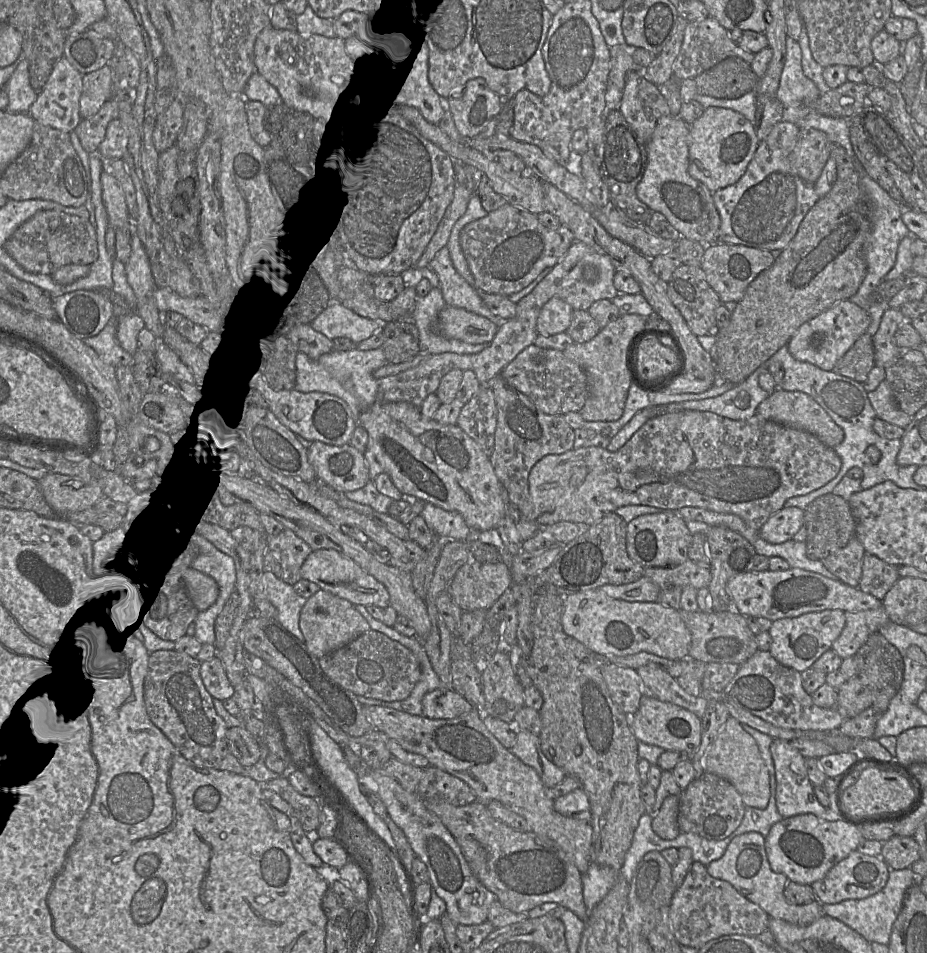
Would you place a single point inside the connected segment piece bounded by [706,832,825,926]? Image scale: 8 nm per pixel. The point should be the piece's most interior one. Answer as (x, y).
(745, 865)

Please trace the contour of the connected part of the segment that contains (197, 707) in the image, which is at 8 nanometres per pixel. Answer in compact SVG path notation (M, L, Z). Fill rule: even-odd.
M175 649L149 651L144 665L144 703L147 714L181 755L196 766L243 774L245 768L228 749L228 728L217 714L213 697L202 682L200 664L196 657Z

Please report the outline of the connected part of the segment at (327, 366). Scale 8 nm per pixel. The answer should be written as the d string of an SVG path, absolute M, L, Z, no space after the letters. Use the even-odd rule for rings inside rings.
M382 348L361 351L331 351L312 360L304 353L296 355L296 384L293 390L310 393L322 392L338 397L349 407L354 420L358 421L361 413L370 408L378 393L378 381L373 373L387 364Z

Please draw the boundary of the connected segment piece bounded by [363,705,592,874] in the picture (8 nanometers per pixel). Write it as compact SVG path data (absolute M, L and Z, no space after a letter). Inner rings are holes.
M372 705L363 706L363 712L374 729L395 740L403 749L424 756L431 766L466 782L475 793L476 801L484 805L492 800L501 802L505 807L522 816L532 832L554 841L571 858L581 874L588 870L592 843L590 821L567 817L555 811L551 792L536 771L524 764L489 732L483 723L479 709L473 708L469 713L453 719L430 719L424 715L412 715L401 710Z

